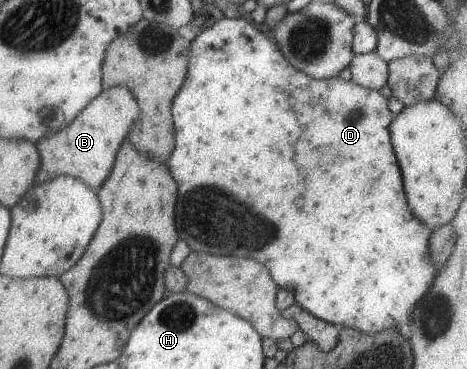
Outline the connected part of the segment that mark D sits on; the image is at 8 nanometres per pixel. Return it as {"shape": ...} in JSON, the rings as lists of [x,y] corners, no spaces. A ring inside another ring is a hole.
{"shape":[[[247,16],[219,19],[208,29],[202,29],[190,41],[186,77],[178,93],[174,95],[170,107],[174,123],[174,149],[168,157],[168,171],[178,185],[176,209],[174,209],[178,238],[188,243],[187,247],[194,252],[244,259],[250,257],[260,261],[264,267],[268,267],[269,275],[277,288],[288,289],[294,295],[295,304],[300,309],[324,323],[351,328],[367,335],[373,335],[390,327],[398,329],[410,321],[408,319],[410,313],[414,311],[420,297],[426,293],[430,283],[434,281],[436,271],[428,259],[430,227],[418,223],[408,211],[402,189],[402,177],[394,149],[390,145],[389,125],[394,117],[388,110],[387,100],[378,90],[365,89],[338,76],[318,80],[298,72],[284,60],[274,43],[258,31],[257,25],[250,22],[252,21]],[[308,159],[316,163],[304,167],[302,163]],[[202,187],[226,189],[234,197],[226,197],[226,191],[194,191]],[[264,247],[268,247],[268,253],[262,253]]]}

